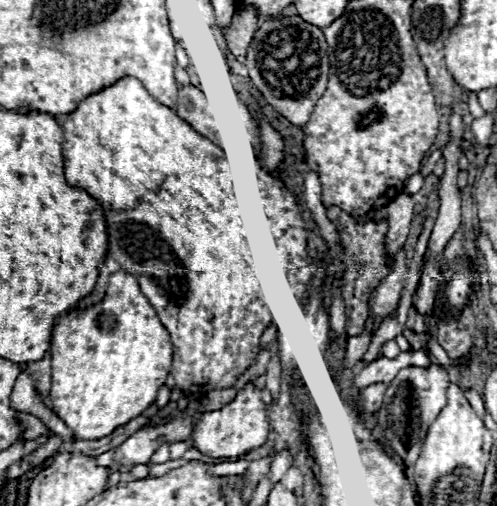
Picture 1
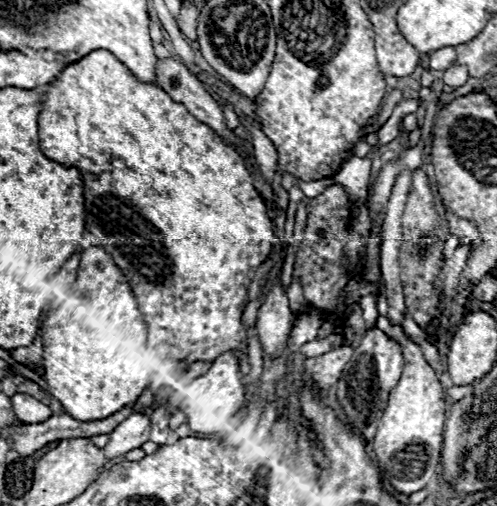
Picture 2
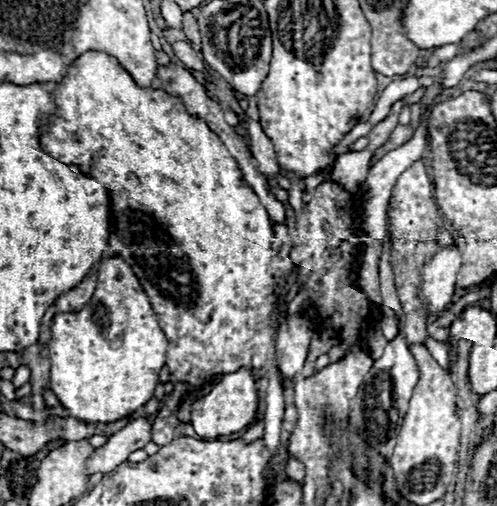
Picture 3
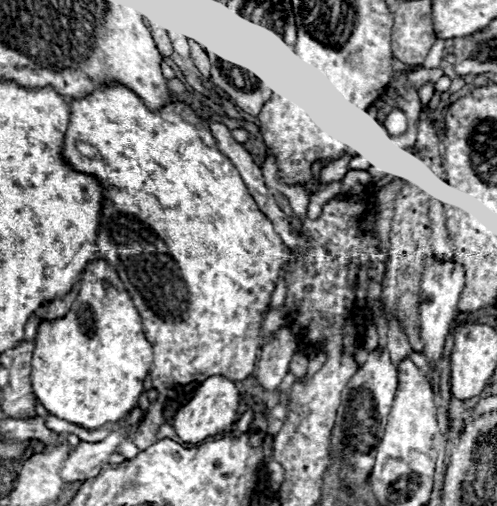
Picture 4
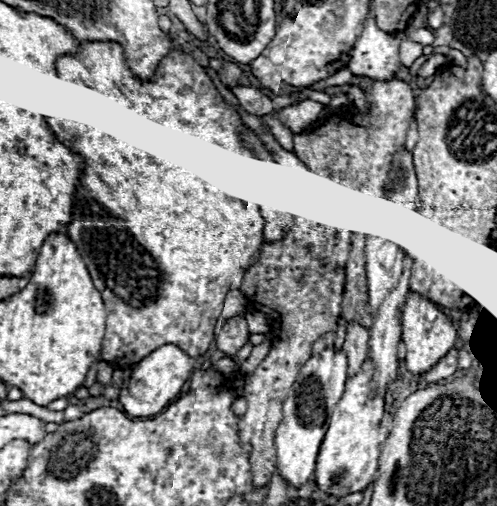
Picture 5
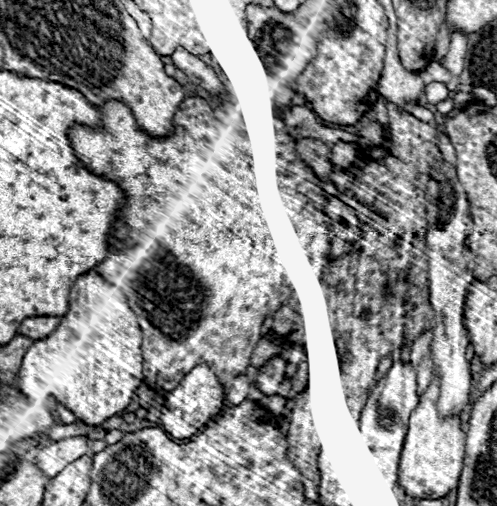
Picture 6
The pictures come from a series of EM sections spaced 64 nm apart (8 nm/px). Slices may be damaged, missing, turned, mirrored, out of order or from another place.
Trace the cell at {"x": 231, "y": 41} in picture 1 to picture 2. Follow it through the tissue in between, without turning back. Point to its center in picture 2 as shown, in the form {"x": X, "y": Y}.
{"x": 189, "y": 17}

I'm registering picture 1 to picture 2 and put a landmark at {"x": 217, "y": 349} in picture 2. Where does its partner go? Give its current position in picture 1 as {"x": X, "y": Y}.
{"x": 239, "y": 383}

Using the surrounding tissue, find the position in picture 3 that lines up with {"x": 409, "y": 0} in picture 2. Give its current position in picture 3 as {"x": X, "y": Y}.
{"x": 403, "y": 0}

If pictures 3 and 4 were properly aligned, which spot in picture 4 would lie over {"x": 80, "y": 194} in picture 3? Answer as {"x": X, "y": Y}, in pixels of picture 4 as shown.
{"x": 65, "y": 194}

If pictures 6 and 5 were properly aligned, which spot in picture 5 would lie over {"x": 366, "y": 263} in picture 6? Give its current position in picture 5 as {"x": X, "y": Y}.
{"x": 305, "y": 254}

